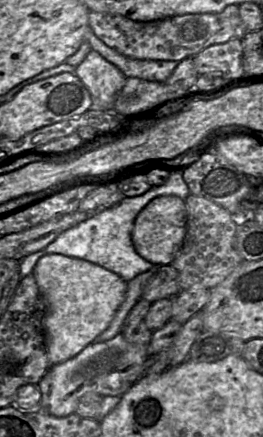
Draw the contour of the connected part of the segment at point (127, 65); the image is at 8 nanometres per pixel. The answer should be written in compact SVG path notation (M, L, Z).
M88 29L85 40L107 61L118 67L126 78L134 77L151 82L163 82L171 76L179 62L165 60L139 60L126 57L104 44L92 31Z

